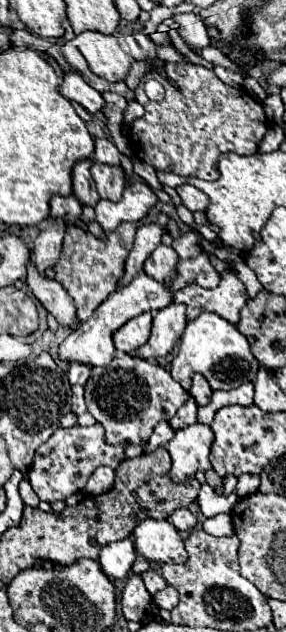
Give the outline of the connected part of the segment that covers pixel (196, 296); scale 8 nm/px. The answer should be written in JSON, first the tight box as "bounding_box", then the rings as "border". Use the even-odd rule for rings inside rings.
{"bounding_box":[174,253,246,325],"border":[[[208,253],[212,265],[222,273],[222,281],[216,289],[204,289],[186,285],[180,291],[174,293],[174,303],[184,303],[186,305],[186,319],[192,321],[196,319],[202,311],[212,311],[226,319],[228,323],[236,325],[240,321],[240,309],[246,305],[246,287],[244,283],[226,267],[222,259],[216,255]]]}

